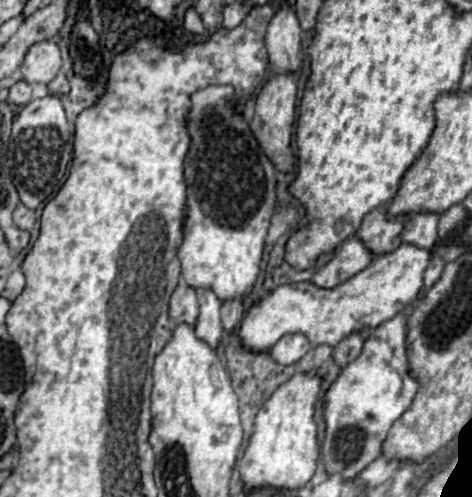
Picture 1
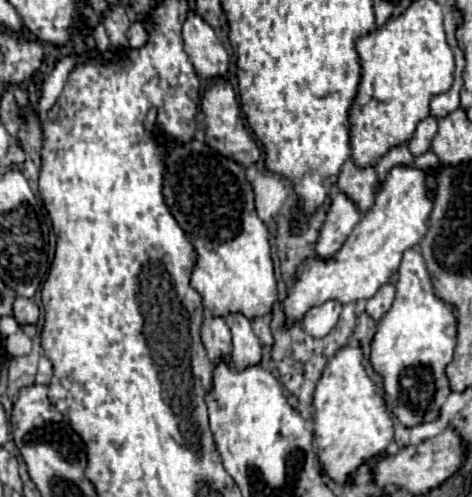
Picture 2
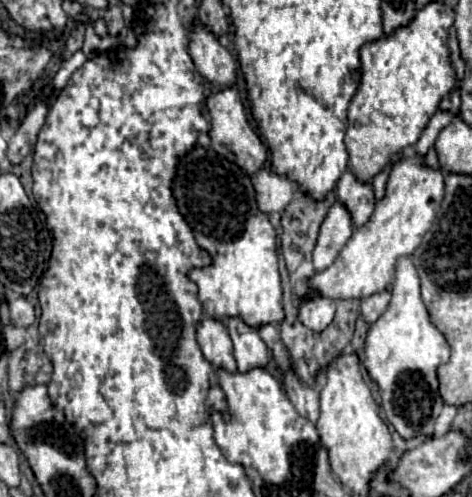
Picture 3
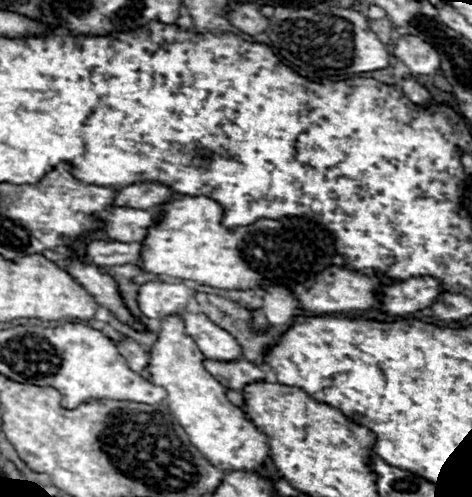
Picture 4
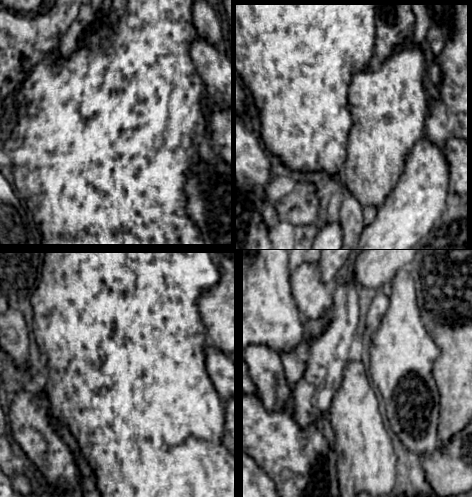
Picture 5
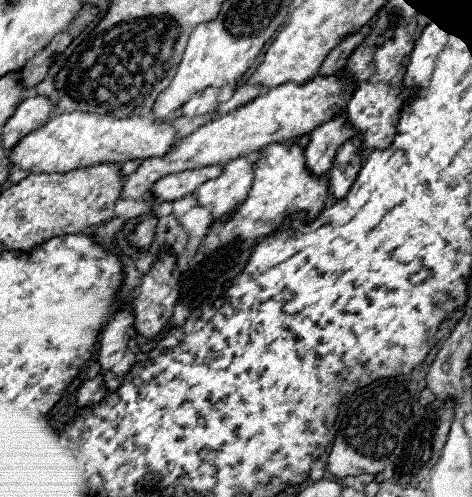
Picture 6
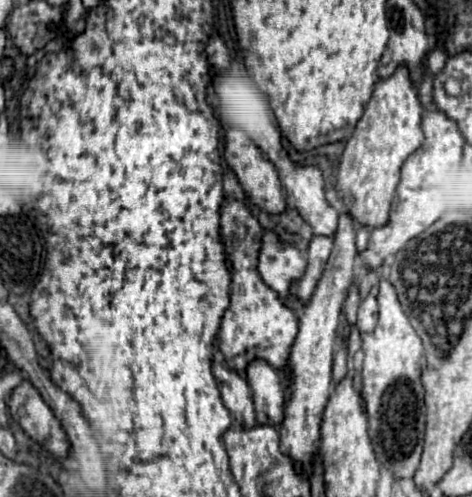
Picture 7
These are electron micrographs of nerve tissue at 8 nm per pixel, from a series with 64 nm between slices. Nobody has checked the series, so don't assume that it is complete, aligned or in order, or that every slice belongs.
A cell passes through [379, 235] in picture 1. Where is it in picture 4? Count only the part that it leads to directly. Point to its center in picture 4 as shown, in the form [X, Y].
[236, 374]

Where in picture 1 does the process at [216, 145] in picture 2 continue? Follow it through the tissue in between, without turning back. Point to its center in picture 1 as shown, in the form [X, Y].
[275, 106]

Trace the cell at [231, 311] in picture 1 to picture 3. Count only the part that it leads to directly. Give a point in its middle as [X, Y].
[291, 476]

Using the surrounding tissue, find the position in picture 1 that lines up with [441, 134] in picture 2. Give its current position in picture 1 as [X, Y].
[471, 225]

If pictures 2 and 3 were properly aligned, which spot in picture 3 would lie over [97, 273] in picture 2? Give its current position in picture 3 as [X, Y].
[94, 269]

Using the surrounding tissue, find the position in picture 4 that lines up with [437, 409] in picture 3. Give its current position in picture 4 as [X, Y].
[14, 379]

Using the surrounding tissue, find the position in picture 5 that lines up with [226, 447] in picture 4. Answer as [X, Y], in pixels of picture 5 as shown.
[422, 194]

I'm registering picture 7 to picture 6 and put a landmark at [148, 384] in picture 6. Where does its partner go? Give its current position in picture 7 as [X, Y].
[186, 91]

